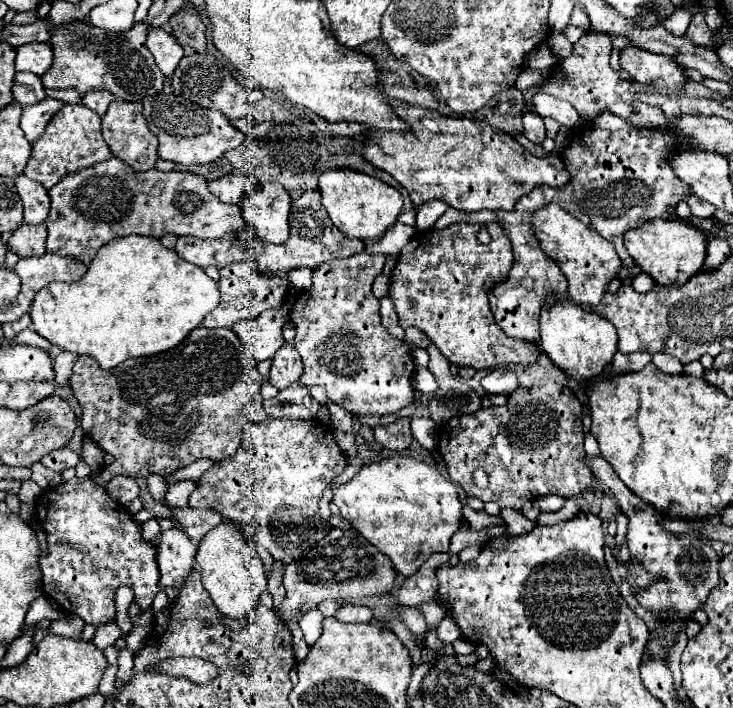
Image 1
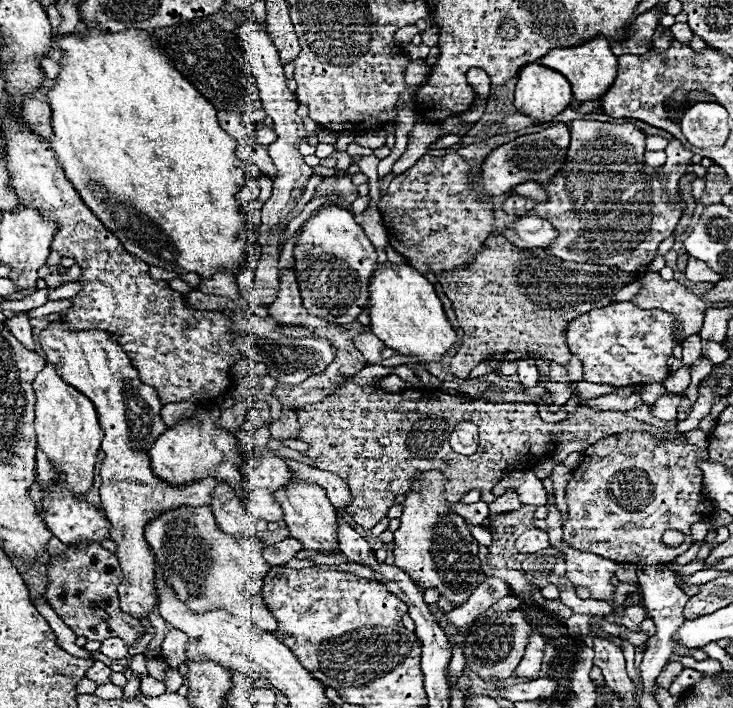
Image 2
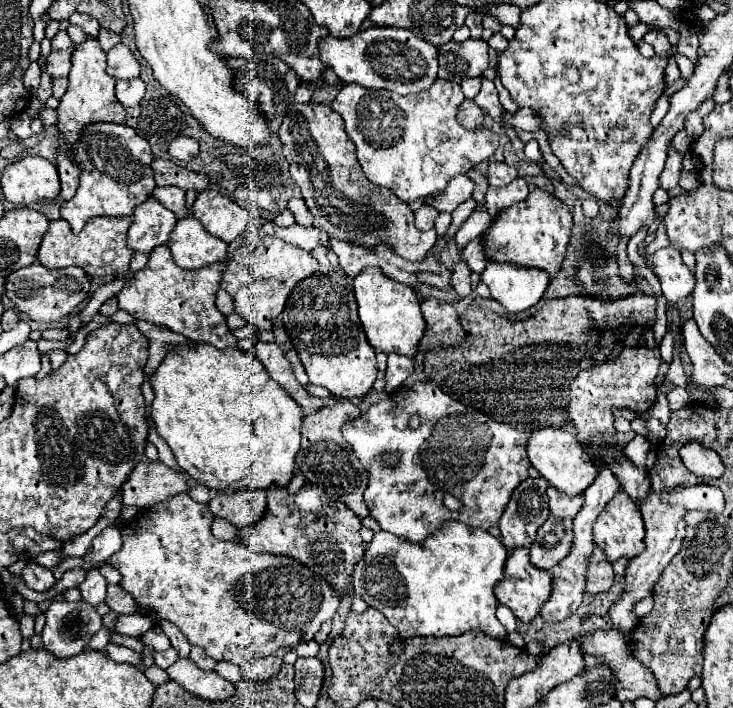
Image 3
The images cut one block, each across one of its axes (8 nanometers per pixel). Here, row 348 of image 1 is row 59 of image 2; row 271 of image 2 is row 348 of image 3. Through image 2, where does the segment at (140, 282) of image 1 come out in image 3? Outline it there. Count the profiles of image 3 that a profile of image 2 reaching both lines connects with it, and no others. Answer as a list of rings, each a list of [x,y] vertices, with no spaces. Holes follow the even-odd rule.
[[[210,344],[168,346],[162,364],[148,376],[154,390],[150,404],[150,420],[160,438],[170,446],[178,466],[194,480],[212,490],[244,490],[268,488],[272,482],[286,486],[294,474],[294,458],[300,450],[302,408],[288,396],[288,392],[268,376],[260,360],[240,348],[218,350]]]

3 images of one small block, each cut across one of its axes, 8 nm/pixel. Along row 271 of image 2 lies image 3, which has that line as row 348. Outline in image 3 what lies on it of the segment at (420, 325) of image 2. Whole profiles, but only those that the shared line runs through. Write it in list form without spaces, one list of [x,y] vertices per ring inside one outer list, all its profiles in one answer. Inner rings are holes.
[[[366,268],[354,278],[354,296],[358,302],[358,314],[366,338],[378,352],[386,354],[398,352],[398,354],[416,356],[418,342],[424,336],[426,322],[420,312],[418,296],[410,286],[384,276],[380,268]]]

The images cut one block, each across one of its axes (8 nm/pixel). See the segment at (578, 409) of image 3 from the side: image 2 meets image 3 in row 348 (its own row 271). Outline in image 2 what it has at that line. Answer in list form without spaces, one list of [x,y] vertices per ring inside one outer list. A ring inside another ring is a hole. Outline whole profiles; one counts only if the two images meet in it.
[[[572,120],[570,138],[572,142],[566,162],[552,180],[540,184],[546,190],[548,200],[540,202],[534,210],[530,210],[530,214],[550,220],[558,230],[558,238],[552,244],[554,256],[580,264],[616,266],[622,272],[632,272],[642,284],[640,292],[634,296],[634,304],[640,308],[660,308],[674,314],[678,326],[674,338],[682,342],[686,336],[700,330],[706,306],[700,296],[680,282],[662,280],[659,272],[648,270],[660,242],[674,230],[674,226],[666,224],[674,222],[666,222],[664,218],[666,190],[660,184],[660,170],[644,164],[646,134],[634,124]],[[610,220],[622,222],[606,224]]]

